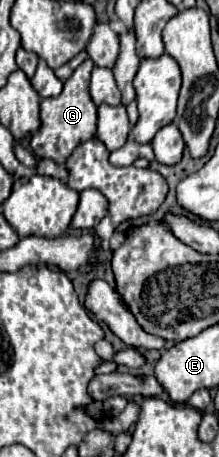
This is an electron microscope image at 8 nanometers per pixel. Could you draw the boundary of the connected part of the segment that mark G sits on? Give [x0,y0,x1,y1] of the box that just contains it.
[30,59,96,163]

